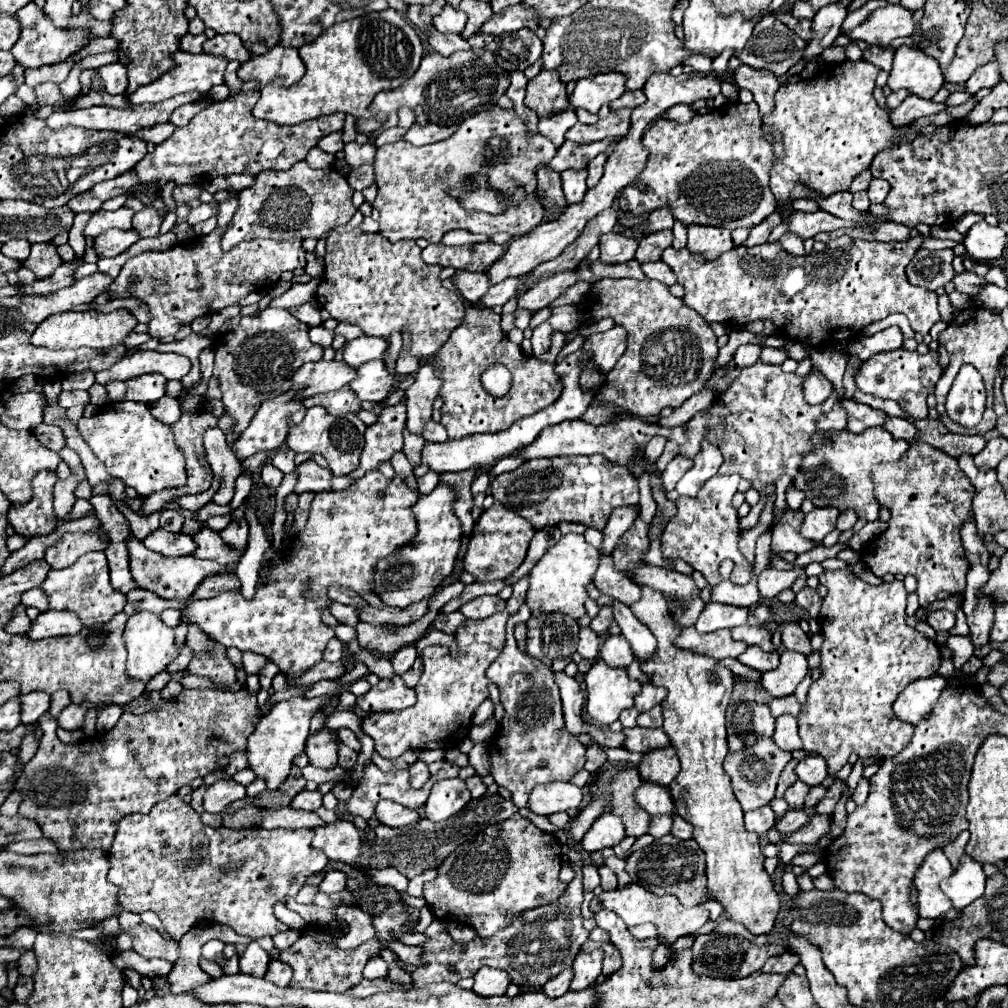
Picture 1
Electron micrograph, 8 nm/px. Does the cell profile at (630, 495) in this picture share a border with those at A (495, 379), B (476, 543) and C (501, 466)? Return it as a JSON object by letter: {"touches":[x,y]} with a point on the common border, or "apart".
{"A":"apart","B":{"touches":[516,514]},"C":{"touches":[508,471]}}

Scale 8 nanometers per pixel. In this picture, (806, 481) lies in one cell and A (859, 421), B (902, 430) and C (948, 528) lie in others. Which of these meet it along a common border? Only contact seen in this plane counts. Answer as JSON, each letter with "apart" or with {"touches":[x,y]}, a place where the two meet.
{"A":{"touches":[863,430]},"B":{"touches":[895,437]},"C":{"touches":[871,478]}}

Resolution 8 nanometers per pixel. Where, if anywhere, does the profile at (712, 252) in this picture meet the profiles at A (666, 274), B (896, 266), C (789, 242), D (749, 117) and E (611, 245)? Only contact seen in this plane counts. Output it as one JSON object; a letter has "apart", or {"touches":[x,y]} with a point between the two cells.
{"A":"apart","B":{"touches":[712,259]},"C":"apart","D":{"touches":[709,226]},"E":"apart"}

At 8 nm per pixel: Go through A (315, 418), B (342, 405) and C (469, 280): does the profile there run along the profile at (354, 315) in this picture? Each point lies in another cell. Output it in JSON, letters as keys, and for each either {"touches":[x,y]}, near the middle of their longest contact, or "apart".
{"A":"apart","B":"apart","C":{"touches":[460,294]}}

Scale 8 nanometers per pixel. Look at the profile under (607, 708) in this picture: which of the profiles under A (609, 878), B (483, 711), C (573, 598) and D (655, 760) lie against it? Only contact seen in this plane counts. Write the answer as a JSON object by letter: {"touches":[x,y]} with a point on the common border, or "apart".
{"A":"apart","B":"apart","C":"apart","D":"apart"}

